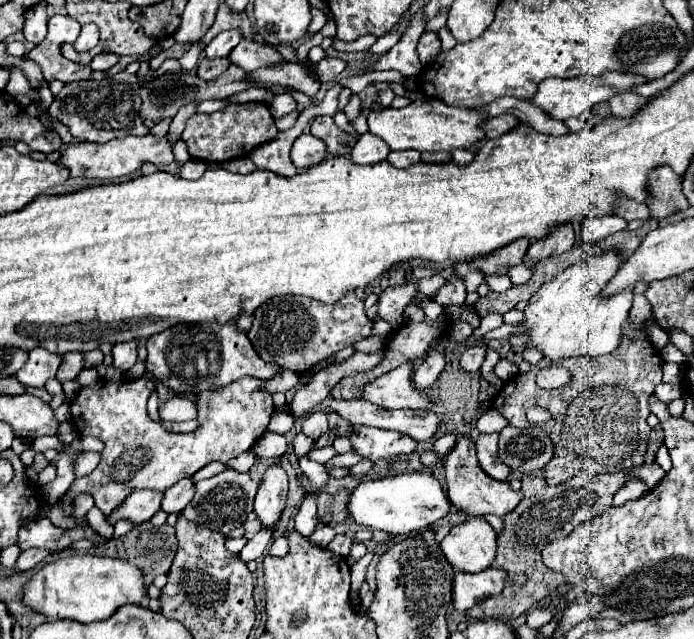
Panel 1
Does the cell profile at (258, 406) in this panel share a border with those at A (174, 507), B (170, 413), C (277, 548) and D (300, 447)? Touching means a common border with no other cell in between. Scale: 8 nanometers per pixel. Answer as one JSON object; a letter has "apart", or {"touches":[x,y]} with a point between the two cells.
{"A":{"touches":[177,481]},"B":{"touches":[197,410]},"C":"apart","D":"apart"}

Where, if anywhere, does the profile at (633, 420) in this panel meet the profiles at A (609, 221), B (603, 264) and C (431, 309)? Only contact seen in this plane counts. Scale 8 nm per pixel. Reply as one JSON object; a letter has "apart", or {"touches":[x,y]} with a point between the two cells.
{"A":"apart","B":{"touches":[612,351]},"C":"apart"}

